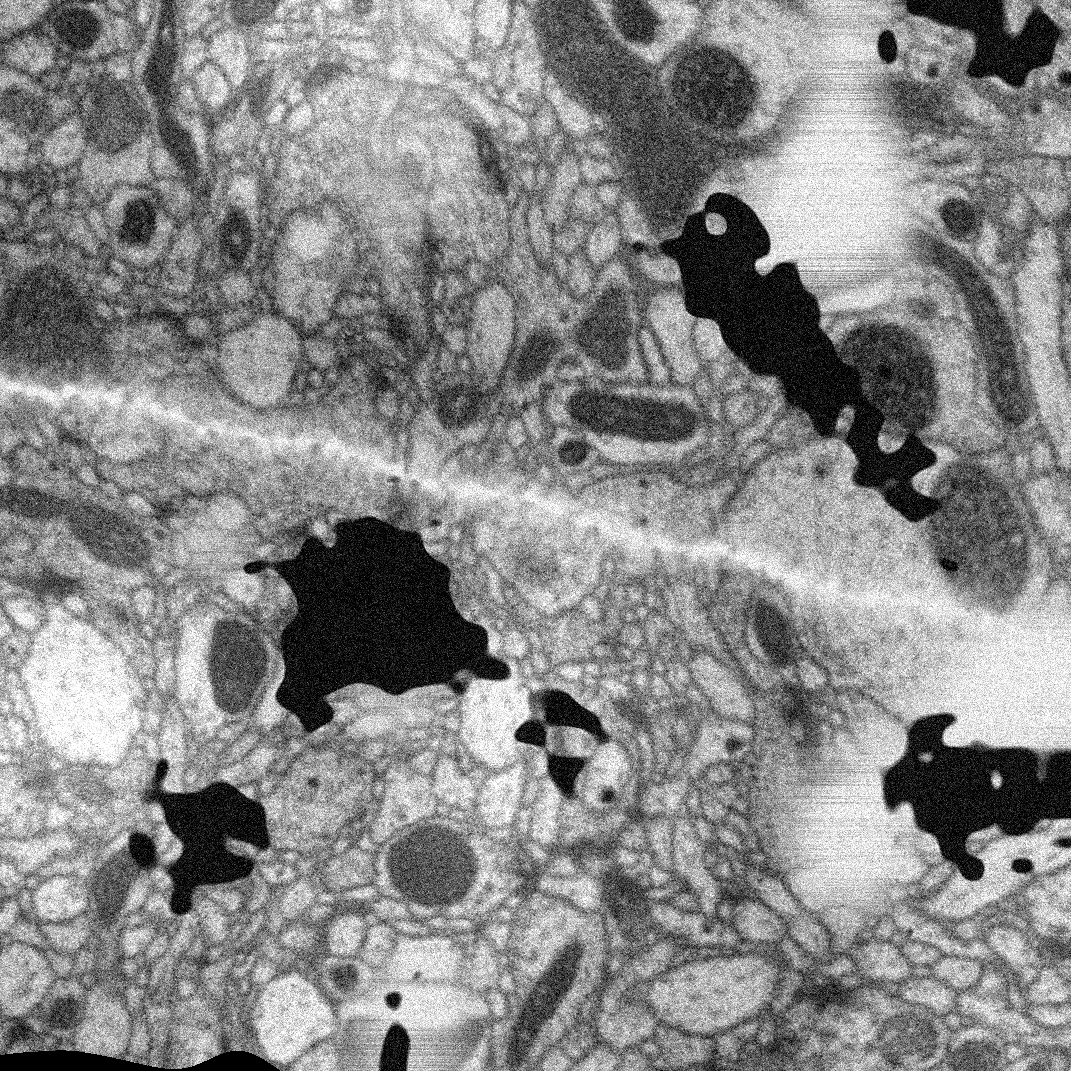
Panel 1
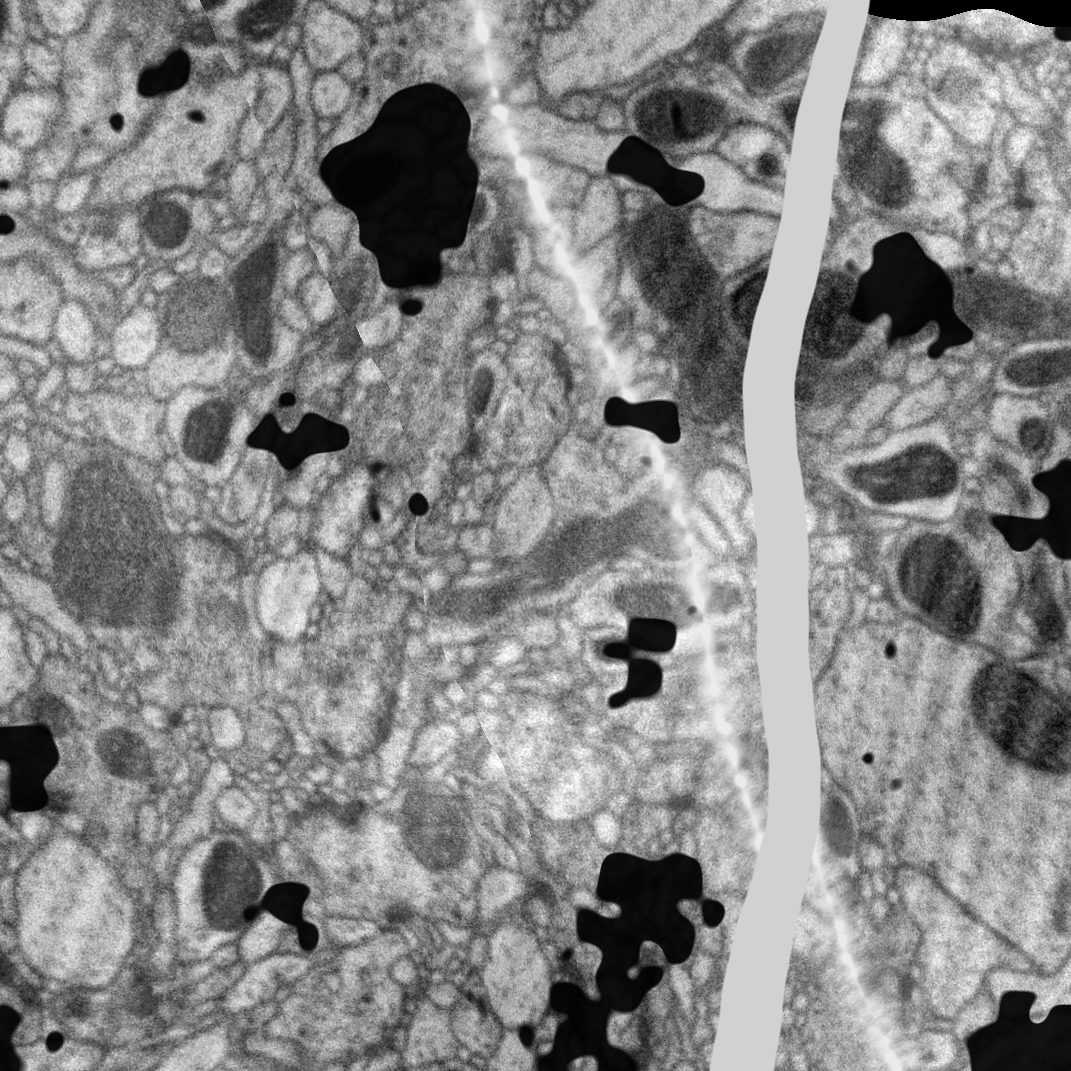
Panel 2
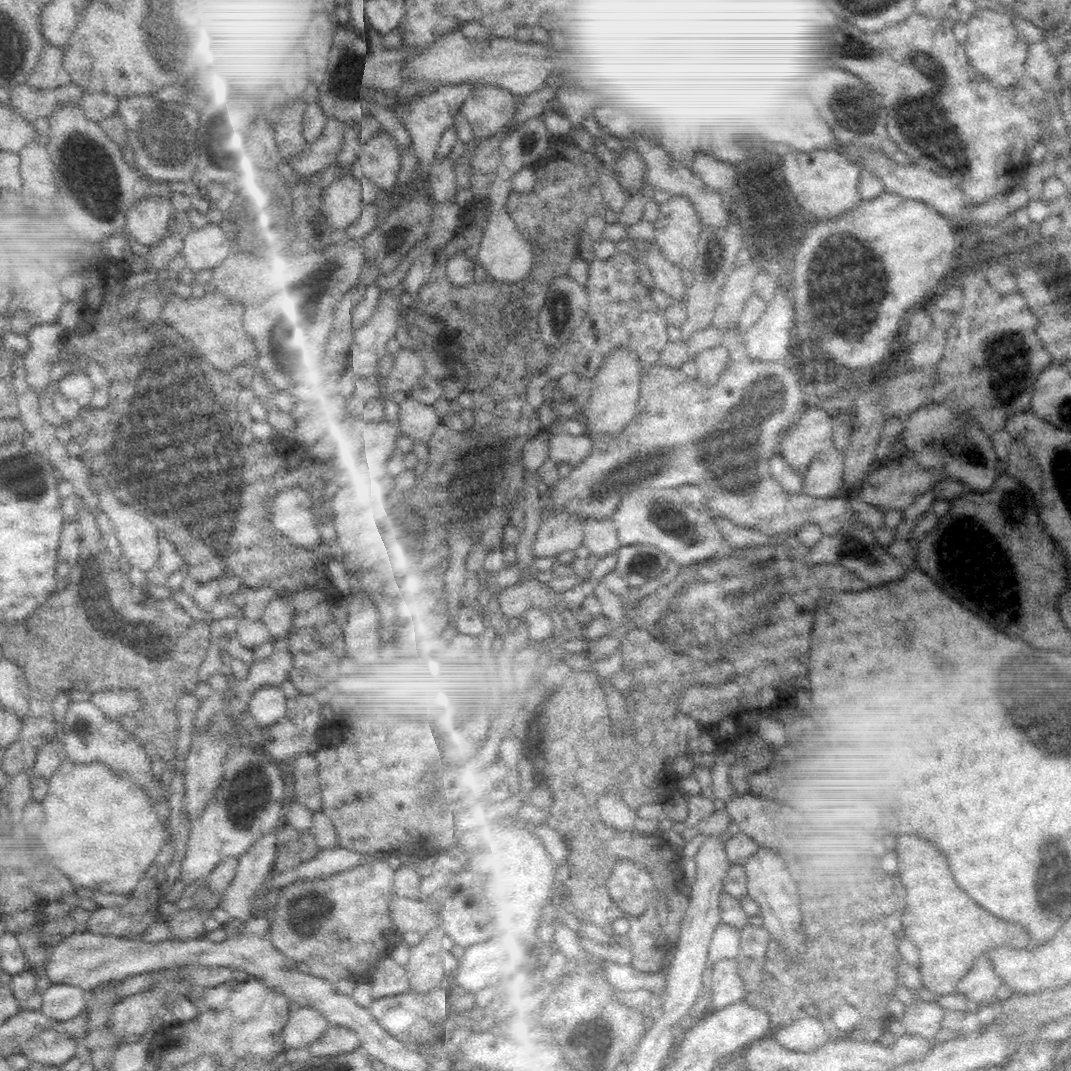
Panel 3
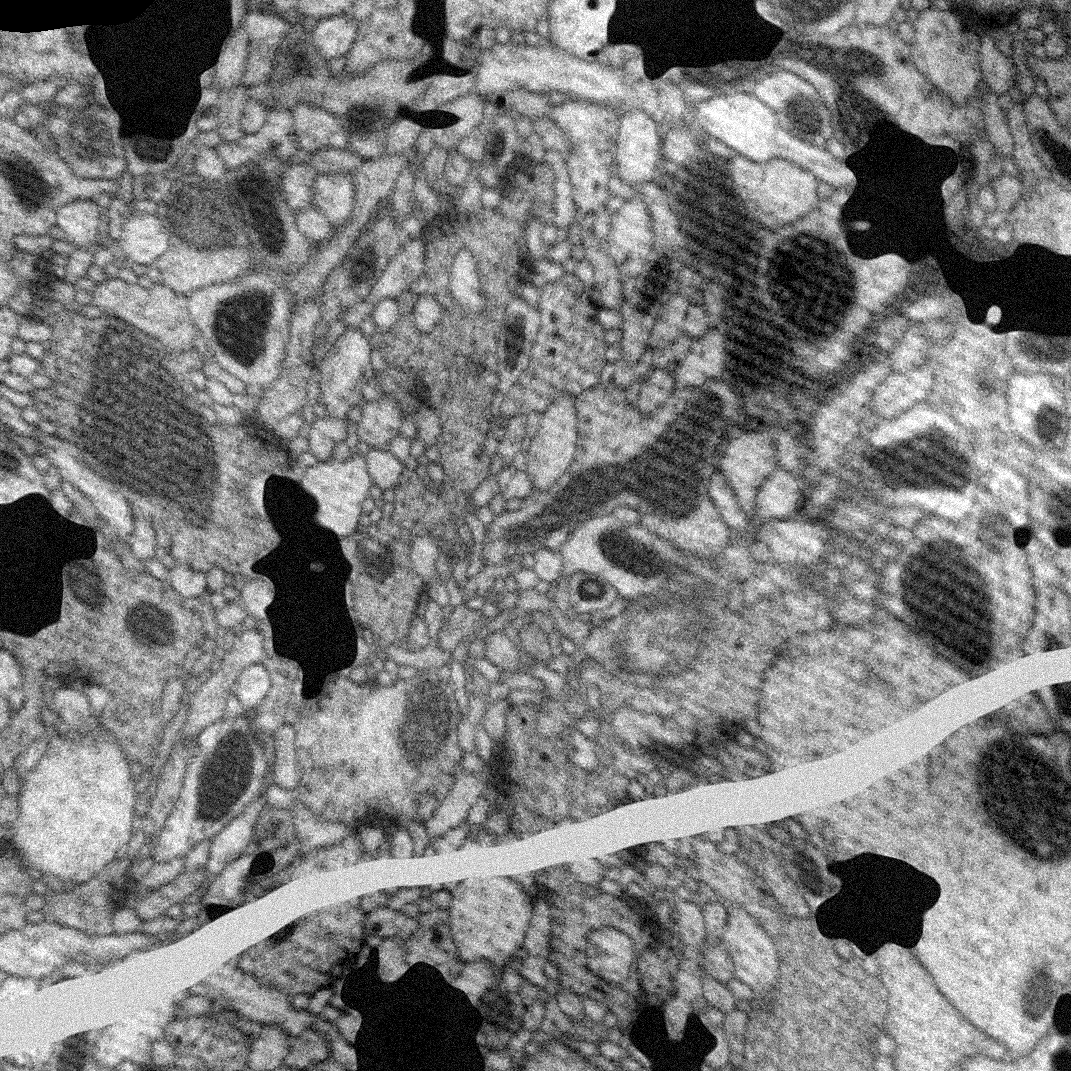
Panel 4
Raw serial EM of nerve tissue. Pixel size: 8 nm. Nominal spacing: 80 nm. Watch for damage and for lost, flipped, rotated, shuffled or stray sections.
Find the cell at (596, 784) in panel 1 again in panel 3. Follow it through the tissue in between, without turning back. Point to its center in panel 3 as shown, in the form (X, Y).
(630, 887)

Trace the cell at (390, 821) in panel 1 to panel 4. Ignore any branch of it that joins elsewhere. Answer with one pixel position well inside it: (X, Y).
(386, 973)

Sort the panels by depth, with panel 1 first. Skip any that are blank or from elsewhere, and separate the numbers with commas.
1, 2, 4, 3

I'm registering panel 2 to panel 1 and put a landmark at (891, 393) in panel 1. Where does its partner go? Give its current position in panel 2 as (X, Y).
(940, 596)

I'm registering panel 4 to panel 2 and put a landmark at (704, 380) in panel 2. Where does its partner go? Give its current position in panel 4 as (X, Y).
(748, 341)

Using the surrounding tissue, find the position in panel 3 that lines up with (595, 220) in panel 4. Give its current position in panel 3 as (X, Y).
(639, 205)

